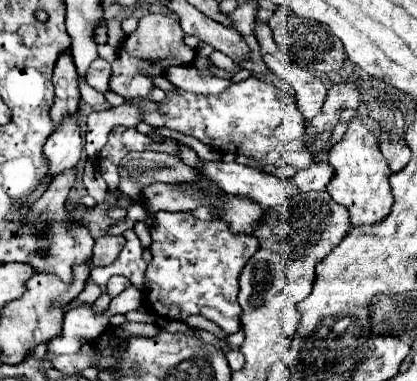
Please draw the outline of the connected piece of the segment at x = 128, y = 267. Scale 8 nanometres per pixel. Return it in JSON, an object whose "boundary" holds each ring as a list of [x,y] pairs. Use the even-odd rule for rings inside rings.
{"boundary":[[[126,230],[123,233],[126,238],[126,246],[122,248],[120,256],[114,260],[114,264],[104,266],[104,268],[94,268],[92,270],[92,280],[98,286],[106,284],[106,276],[114,274],[124,274],[134,288],[144,290],[144,272],[146,272],[146,262],[142,258],[142,244],[140,238],[136,236],[134,230]]]}

